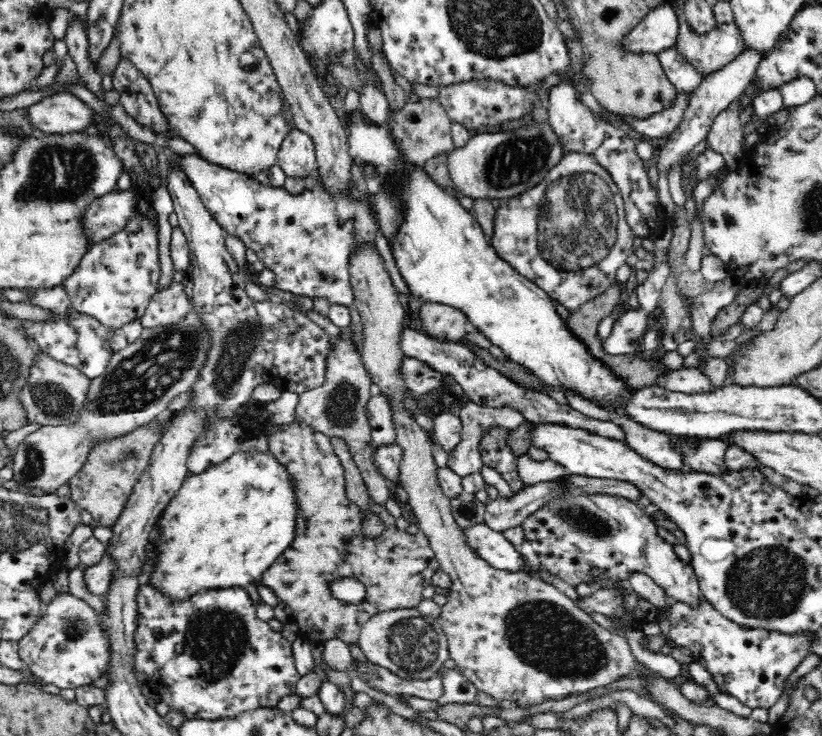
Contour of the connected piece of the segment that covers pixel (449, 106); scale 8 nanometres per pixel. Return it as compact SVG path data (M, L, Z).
M482 79L439 88L439 101L452 121L468 129L477 129L482 125L500 125L505 121L520 119L531 110L534 102L543 101L546 104L546 90L540 87L510 87Z

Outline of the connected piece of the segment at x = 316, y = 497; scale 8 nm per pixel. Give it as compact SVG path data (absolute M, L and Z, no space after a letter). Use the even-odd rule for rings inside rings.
M295 416L288 424L276 425L267 435L267 441L269 451L278 457L278 461L288 466L292 477L296 479L302 510L297 516L298 532L294 544L262 573L257 582L270 588L278 601L286 602L292 607L292 620L299 626L300 634L314 640L340 638L347 643L356 643L362 625L370 616L396 608L418 607L423 600L424 588L433 585L434 575L441 570L430 539L421 531L411 536L395 528L395 518L386 508L371 503L368 510L361 510L352 505L345 496L344 470L333 449L330 436L316 430L313 424ZM370 517L376 517L384 528L378 537L368 537L364 533L364 524ZM340 576L353 576L366 585L367 594L362 604L350 605L332 598L328 591L328 582Z

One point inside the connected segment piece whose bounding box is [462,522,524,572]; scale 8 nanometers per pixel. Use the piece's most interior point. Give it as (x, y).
(491, 546)

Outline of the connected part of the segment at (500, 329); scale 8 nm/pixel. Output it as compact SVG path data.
M416 169L415 173L407 180L407 185L401 190L405 202L407 202L406 222L402 225L399 232L399 237L397 238L397 245L395 246L395 251L393 256L396 257L396 263L401 275L407 280L410 288L413 288L413 293L417 294L422 298L432 302L445 302L446 304L451 304L452 306L457 306L465 311L465 313L470 317L471 327L480 329L483 334L491 340L491 342L501 349L508 356L509 360L517 362L527 368L528 371L535 374L540 378L540 381L561 389L562 385L571 386L572 388L578 390L586 399L594 400L594 398L601 398L603 402L606 400L611 400L611 402L618 402L618 398L624 396L626 392L626 386L622 381L618 380L616 376L612 375L606 366L602 366L600 362L594 360L594 358L588 355L588 352L584 352L584 345L578 343L578 339L564 327L564 321L562 317L556 312L554 307L553 299L551 299L544 290L542 290L537 284L534 284L529 278L522 276L518 273L508 262L505 262L501 256L496 252L496 249L490 243L488 238L486 238L481 224L477 221L475 215L470 215L470 211L463 208L460 205L458 199L454 197L452 192L448 192L440 186L436 185L434 181L424 175L422 169Z

